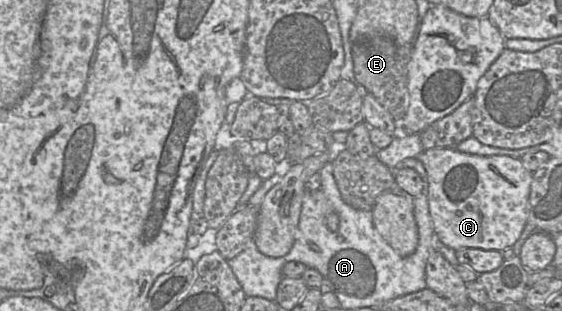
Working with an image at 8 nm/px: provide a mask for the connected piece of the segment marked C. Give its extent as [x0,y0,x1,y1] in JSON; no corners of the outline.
[418,148,533,251]

